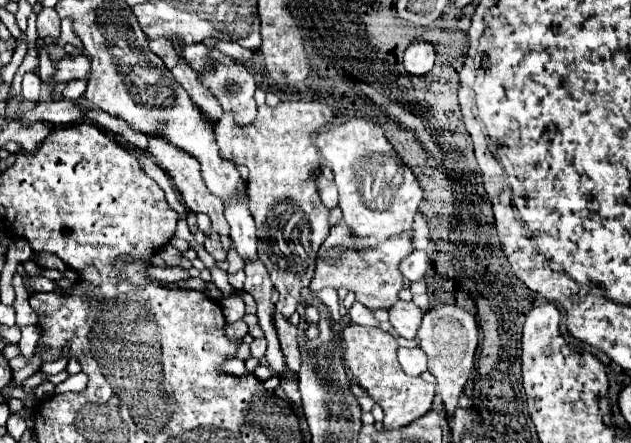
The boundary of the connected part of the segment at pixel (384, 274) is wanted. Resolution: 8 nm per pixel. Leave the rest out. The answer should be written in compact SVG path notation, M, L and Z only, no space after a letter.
M344 221L334 225L330 229L328 239L322 243L316 259L316 273L310 283L312 291L320 291L324 287L346 287L348 291L354 291L356 301L370 309L390 309L398 301L398 293L404 289L402 273L398 271L398 263L412 253L412 237L408 239L388 239L388 243L380 243L378 247L370 251L356 251L352 245L356 241L356 235L346 227Z

